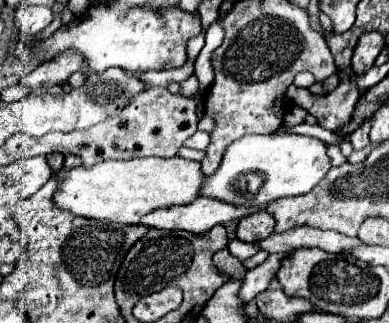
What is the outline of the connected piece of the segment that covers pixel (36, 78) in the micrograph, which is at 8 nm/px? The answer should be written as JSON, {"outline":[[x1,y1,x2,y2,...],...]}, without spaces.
{"outline":[[64,51,60,55,56,55,56,59,50,59,46,63,42,63,38,69,34,69,32,73,28,73,20,83,32,91,40,85,50,87,50,85,62,85,66,83,66,79,74,73,74,71,82,71,84,69,84,59,80,59,80,55,76,55,76,51]]}

